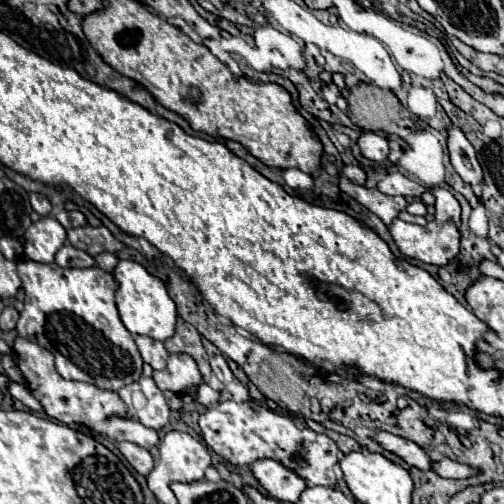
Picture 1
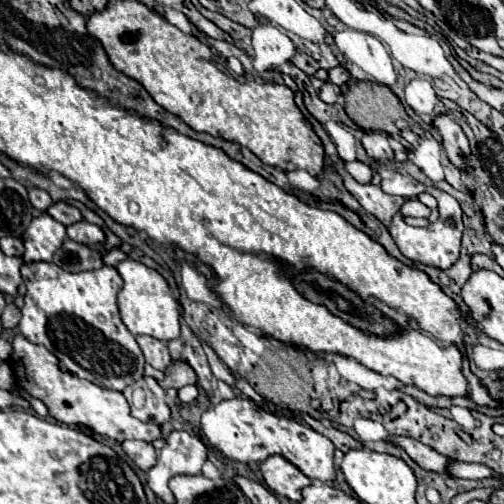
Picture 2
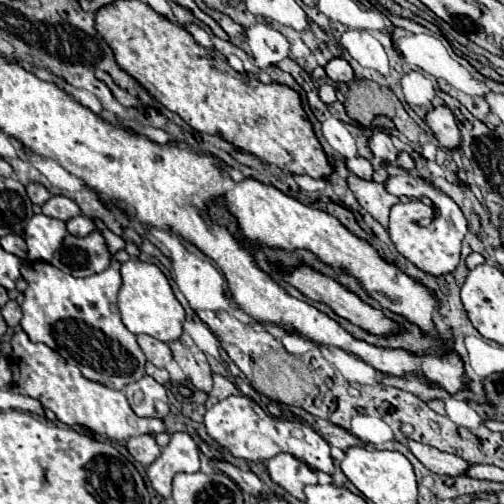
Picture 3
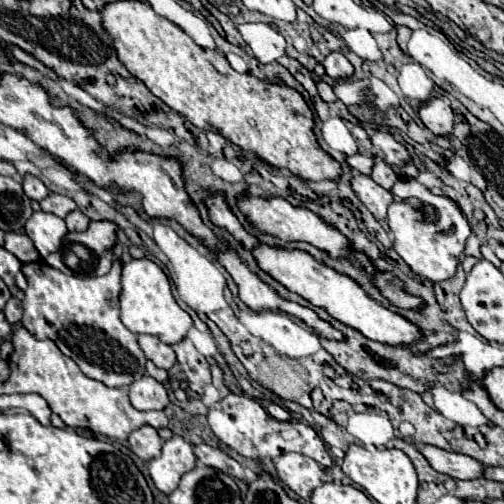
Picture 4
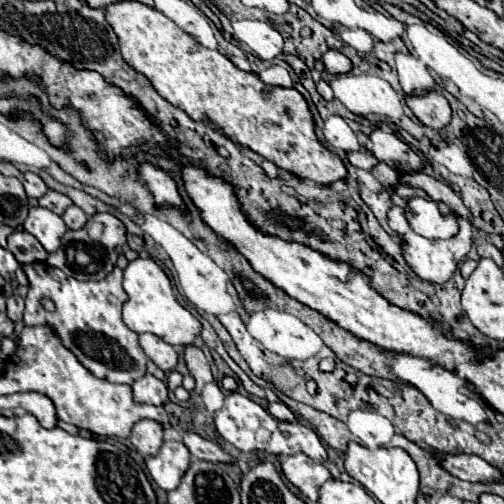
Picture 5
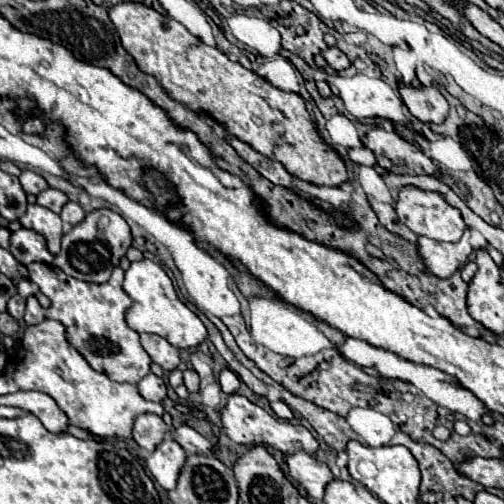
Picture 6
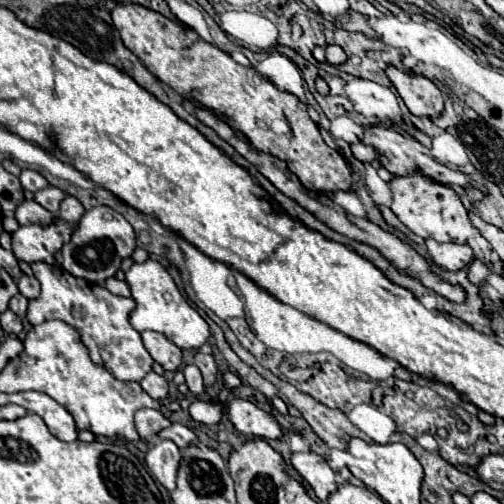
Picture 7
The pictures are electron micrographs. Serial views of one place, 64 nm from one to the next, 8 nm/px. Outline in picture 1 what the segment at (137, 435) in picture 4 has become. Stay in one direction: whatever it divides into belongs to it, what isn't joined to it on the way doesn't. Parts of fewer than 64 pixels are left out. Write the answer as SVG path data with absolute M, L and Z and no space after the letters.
M120 442L118 450L132 464L132 468L140 476L148 476L148 472L154 468L154 460L152 460L148 450L144 450L144 448L140 448L140 446L132 444L132 442Z

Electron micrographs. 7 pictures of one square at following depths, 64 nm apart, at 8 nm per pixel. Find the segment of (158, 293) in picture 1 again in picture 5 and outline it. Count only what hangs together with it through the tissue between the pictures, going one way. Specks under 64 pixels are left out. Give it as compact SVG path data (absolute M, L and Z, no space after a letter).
M136 258L128 262L124 270L124 290L128 294L128 300L124 302L122 320L132 332L156 334L172 346L186 346L194 340L196 334L200 334L200 322L176 302L168 276L152 258Z

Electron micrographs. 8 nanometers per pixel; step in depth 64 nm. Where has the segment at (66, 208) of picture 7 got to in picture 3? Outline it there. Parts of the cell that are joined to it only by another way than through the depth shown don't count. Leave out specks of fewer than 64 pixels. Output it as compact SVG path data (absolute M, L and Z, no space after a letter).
M76 216L66 226L68 226L68 232L72 236L80 236L80 238L88 236L94 230L94 222L90 218L86 218L86 216Z

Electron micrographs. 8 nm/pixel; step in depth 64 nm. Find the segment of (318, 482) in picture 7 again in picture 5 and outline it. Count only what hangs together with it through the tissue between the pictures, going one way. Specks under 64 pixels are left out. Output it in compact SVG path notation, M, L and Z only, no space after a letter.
M302 452L292 454L292 456L282 456L280 466L282 466L282 474L288 478L288 482L294 484L310 500L316 500L320 486L332 478L324 464L314 462L312 458L304 456Z

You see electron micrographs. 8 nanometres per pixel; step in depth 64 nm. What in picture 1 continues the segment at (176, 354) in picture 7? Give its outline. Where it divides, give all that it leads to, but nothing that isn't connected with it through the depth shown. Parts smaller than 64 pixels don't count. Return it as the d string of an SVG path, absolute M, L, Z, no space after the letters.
M134 336L134 342L136 342L144 362L148 362L154 370L164 370L166 368L168 352L166 352L162 342L158 342L154 338L148 338L148 336Z

